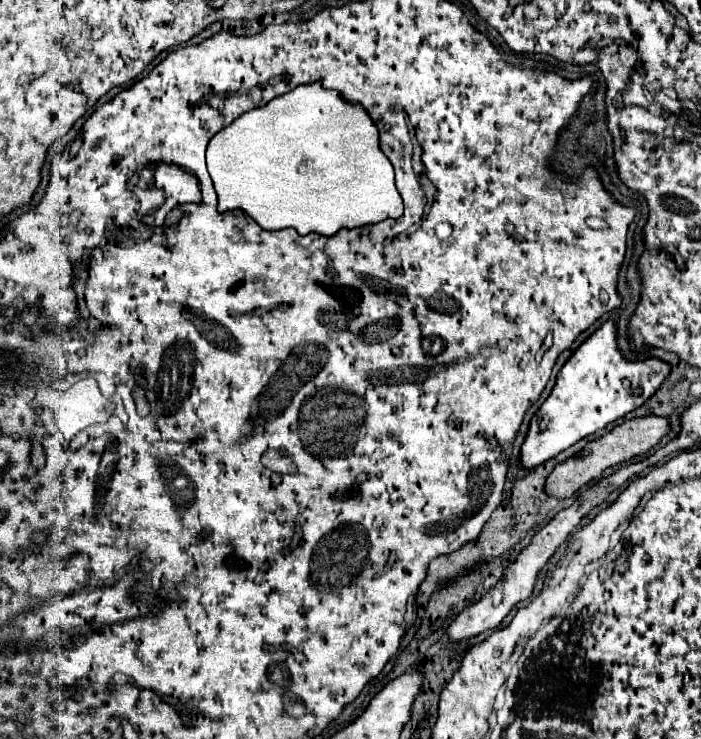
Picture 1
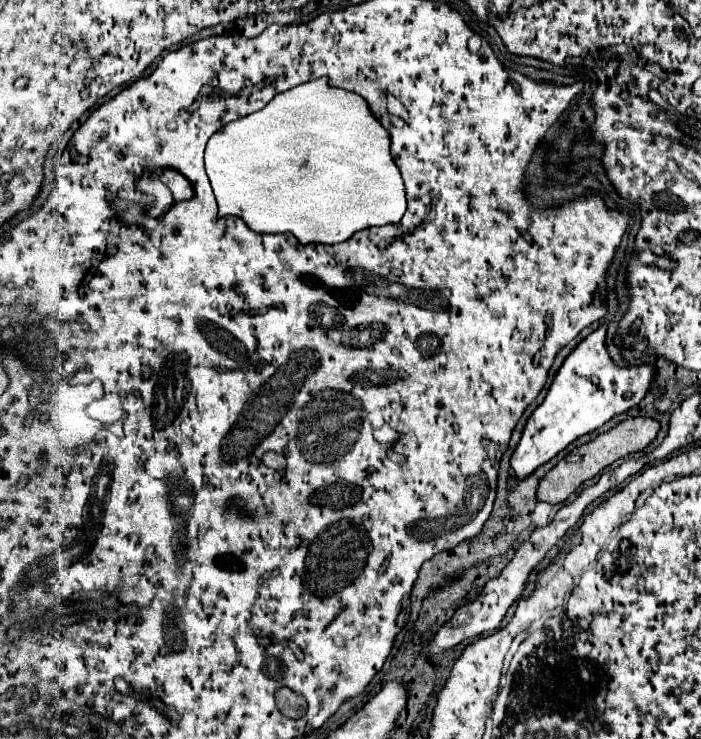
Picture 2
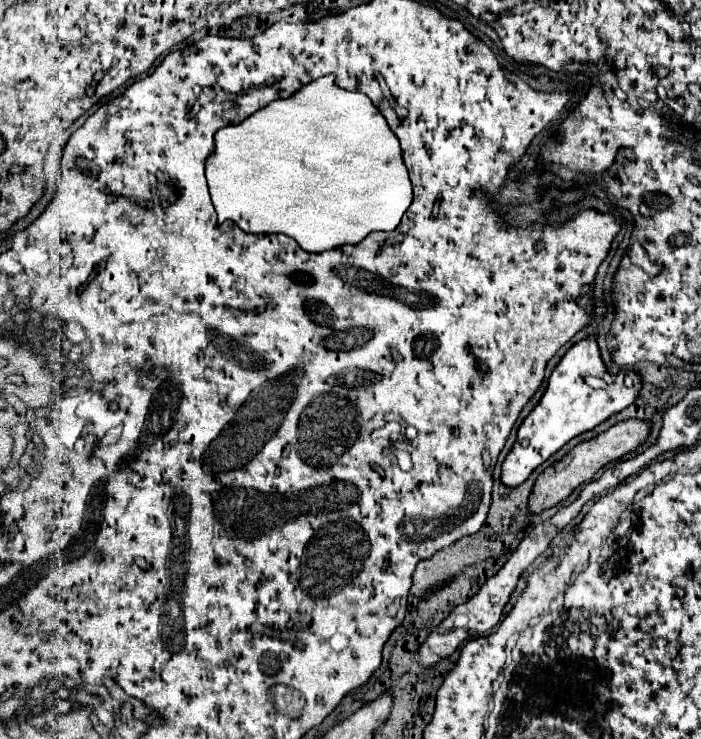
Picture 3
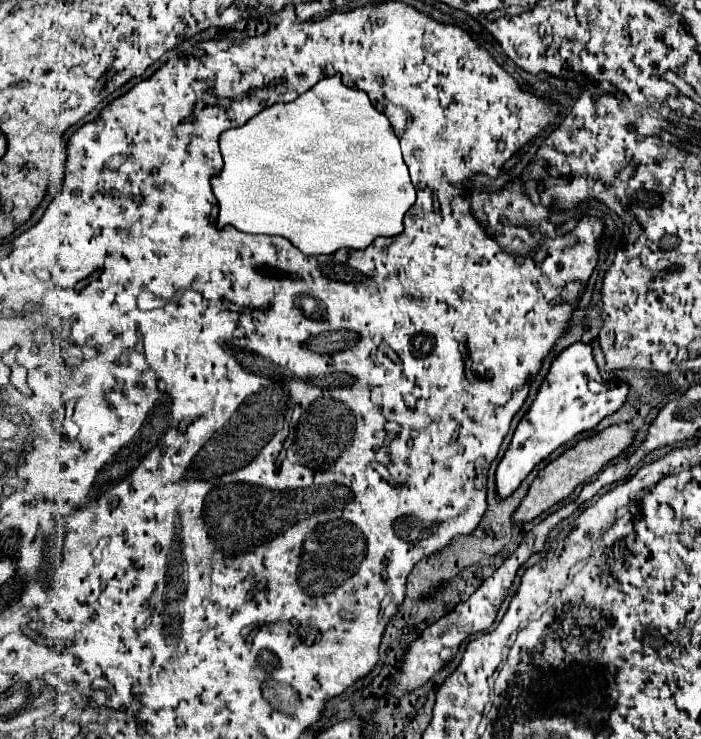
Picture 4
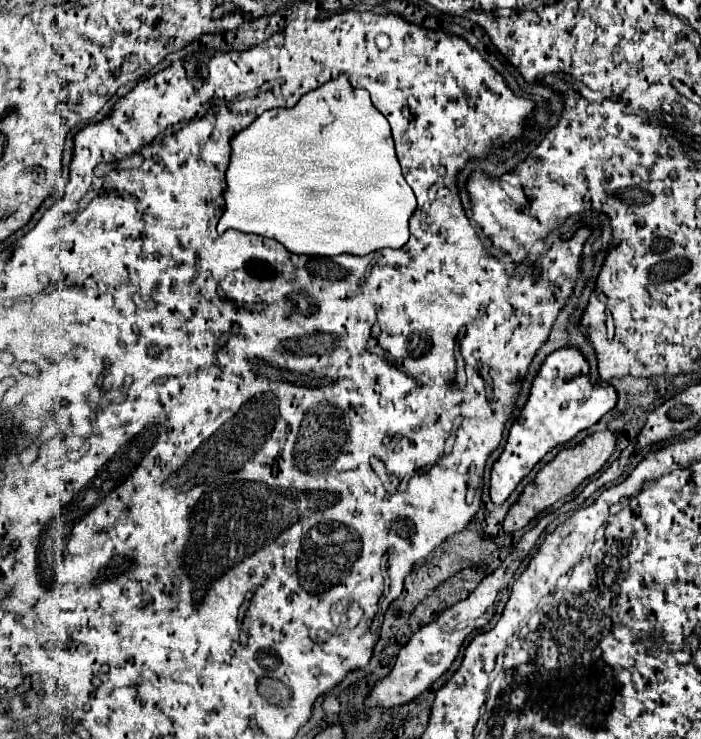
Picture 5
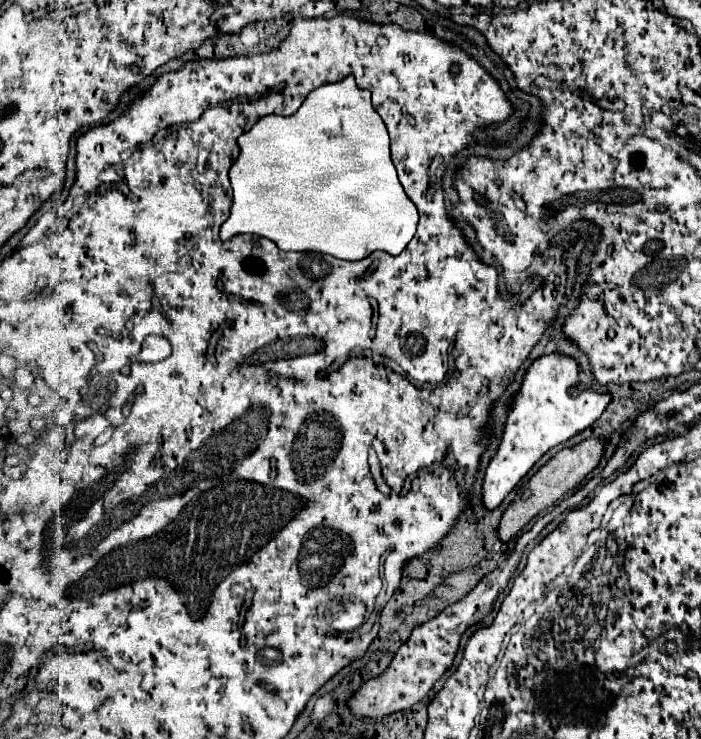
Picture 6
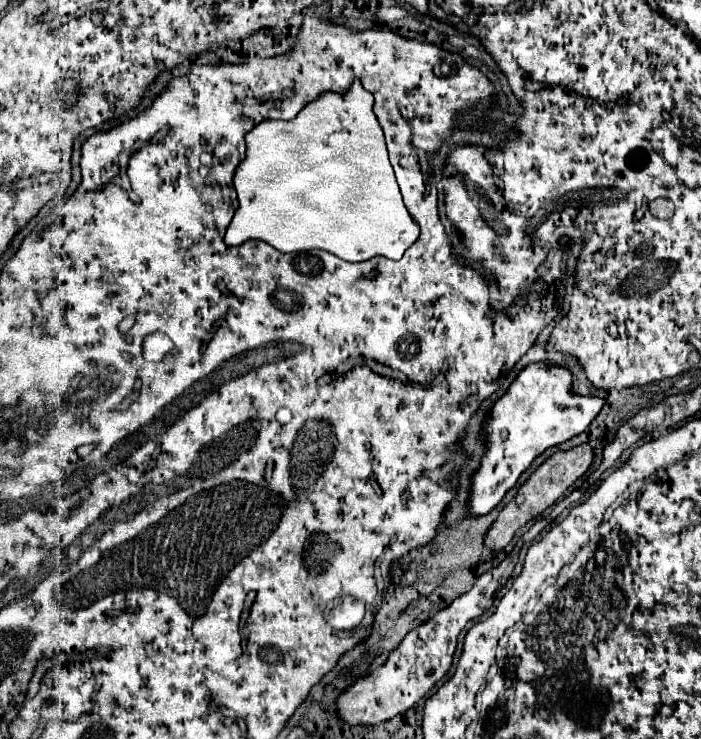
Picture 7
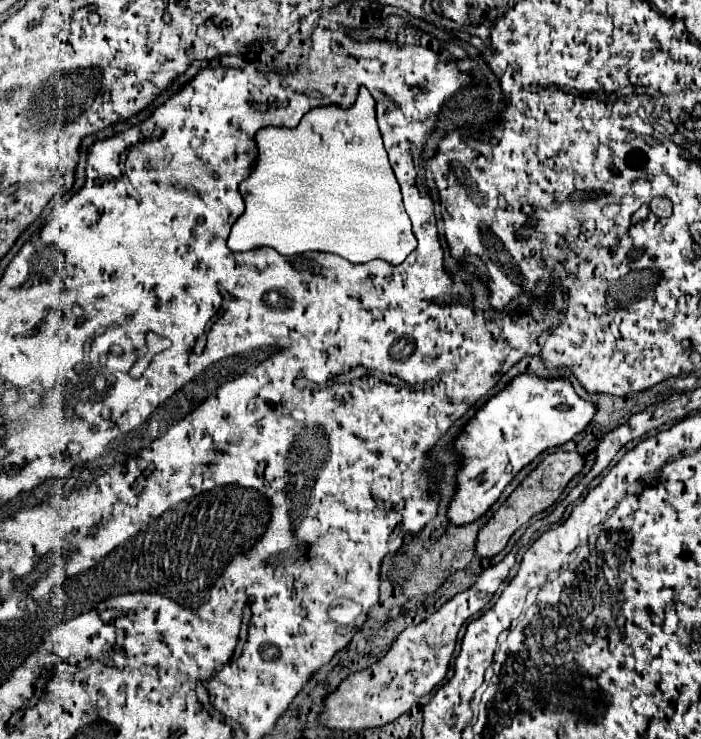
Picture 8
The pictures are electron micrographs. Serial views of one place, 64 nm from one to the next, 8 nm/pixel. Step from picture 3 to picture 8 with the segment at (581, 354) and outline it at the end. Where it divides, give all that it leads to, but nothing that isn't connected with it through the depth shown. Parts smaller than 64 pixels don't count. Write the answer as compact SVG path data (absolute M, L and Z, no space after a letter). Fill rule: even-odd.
M528 372L516 376L476 412L456 440L456 450L464 460L458 472L458 492L448 510L452 524L460 526L484 516L524 466L544 450L562 446L580 434L596 410L594 402L582 400L574 392L568 378L542 378ZM478 442L484 442L480 450Z

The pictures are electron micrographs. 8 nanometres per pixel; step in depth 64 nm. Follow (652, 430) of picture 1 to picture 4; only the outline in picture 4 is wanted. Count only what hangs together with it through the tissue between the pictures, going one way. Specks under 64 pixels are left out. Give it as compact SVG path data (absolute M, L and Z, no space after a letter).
M622 422L622 424L614 424L586 440L580 440L576 446L572 446L570 450L566 450L562 456L558 456L554 462L550 462L544 470L538 472L536 480L532 482L526 498L522 500L520 508L516 510L516 514L512 516L514 522L530 522L536 516L540 516L542 512L546 512L550 506L554 506L556 502L568 498L574 488L578 484L588 482L592 476L596 476L610 460L614 460L616 456L620 456L626 448L632 446L636 438L636 428L632 422Z

